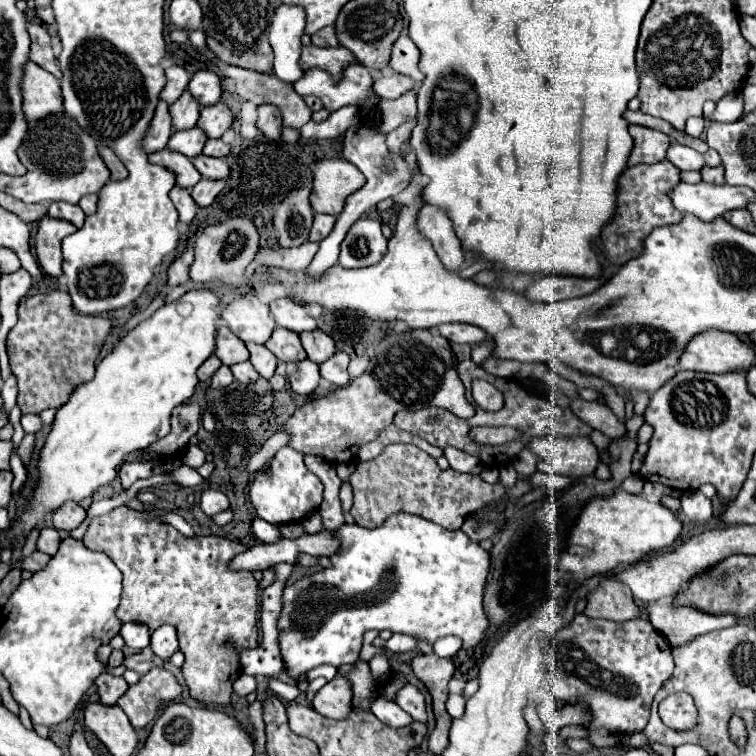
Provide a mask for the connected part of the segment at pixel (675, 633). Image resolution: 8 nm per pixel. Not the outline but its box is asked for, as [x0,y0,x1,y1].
[647,602,737,646]

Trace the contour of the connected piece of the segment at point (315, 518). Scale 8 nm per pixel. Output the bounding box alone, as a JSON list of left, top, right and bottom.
[303,512,323,534]

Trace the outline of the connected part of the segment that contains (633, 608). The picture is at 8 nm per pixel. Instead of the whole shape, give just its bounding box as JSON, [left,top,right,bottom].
[585,580,641,622]

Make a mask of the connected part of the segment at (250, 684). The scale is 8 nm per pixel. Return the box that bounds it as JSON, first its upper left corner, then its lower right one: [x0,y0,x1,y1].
[233,674,256,697]

